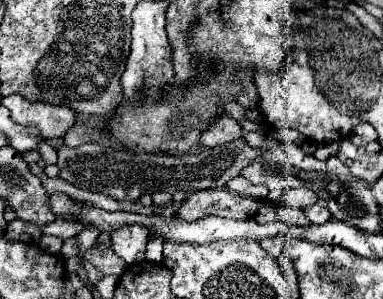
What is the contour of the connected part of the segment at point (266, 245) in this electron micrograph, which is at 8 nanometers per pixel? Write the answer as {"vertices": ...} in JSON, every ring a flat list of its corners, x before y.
{"vertices":[[279,234,279,236,275,236,275,238,267,238,265,242,261,242,261,248,263,248,267,254,271,254,273,258,279,258,283,246,285,246,285,236,283,236,283,234]]}

